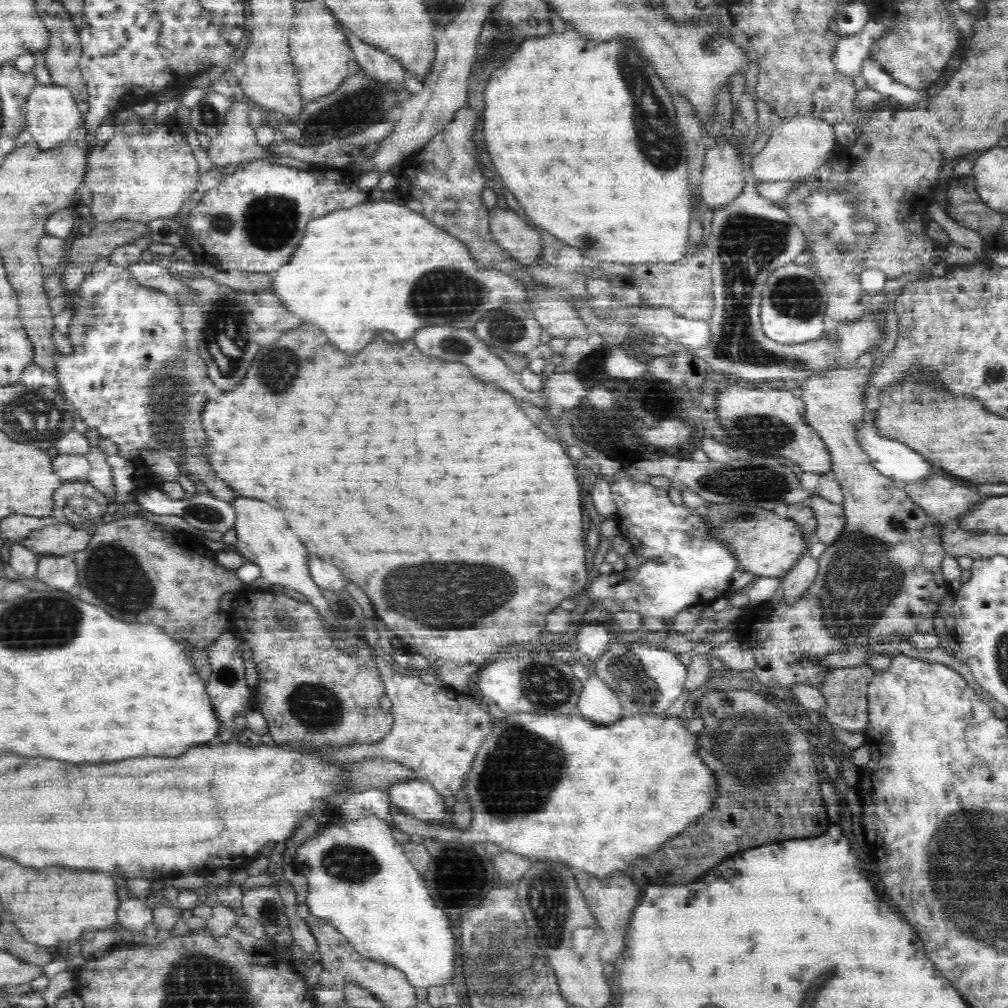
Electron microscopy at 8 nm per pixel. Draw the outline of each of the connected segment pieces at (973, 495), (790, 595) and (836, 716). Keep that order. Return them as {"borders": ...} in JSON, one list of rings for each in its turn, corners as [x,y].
{"borders":[[[[938,471],[928,481],[901,486],[908,500],[915,502],[936,526],[955,521],[987,497],[976,486],[963,485]]],[[[806,554],[787,570],[780,578],[785,603],[797,601],[810,588],[817,577],[818,568],[817,560]]],[[[867,663],[828,670],[823,684],[817,686],[819,691],[824,695],[827,704],[823,708],[822,714],[826,716],[828,722],[844,730],[848,730],[848,732],[863,734],[869,721],[867,713],[867,689],[874,673],[875,671]]]]}

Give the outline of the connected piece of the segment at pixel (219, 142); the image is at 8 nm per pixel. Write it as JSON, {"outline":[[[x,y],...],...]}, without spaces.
{"outline":[[[234,102],[226,113],[224,124],[211,139],[208,155],[215,166],[228,166],[253,159],[277,156],[256,142],[256,130],[248,123],[247,104]]]}

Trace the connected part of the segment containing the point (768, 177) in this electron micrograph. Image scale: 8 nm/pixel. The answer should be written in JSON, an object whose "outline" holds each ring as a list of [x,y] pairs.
{"outline":[[[813,115],[782,118],[774,127],[770,140],[751,160],[749,168],[757,182],[799,180],[816,172],[836,145],[832,124]]]}

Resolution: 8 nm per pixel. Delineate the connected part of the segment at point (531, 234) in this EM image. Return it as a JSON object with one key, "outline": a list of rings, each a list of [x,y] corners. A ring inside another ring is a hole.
{"outline":[[[495,206],[488,212],[490,234],[497,245],[521,262],[534,264],[542,254],[542,238],[532,226],[513,210]]]}

